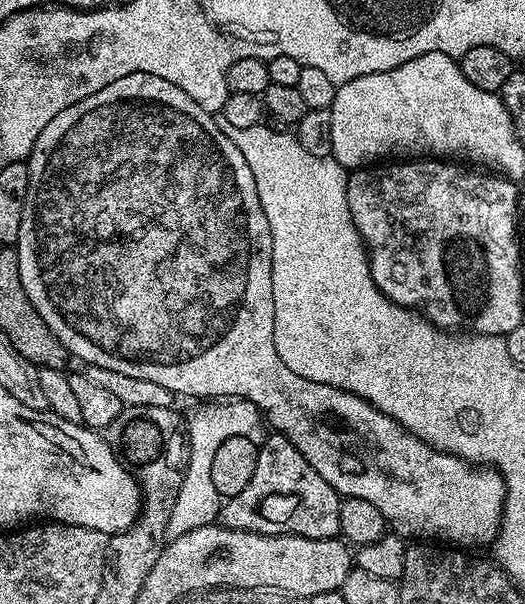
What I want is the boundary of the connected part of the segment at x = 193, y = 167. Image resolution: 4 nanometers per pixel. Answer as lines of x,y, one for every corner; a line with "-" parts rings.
140,71
129,73
129,77
121,77
117,81
113,81
113,85
105,85
105,89
97,89
97,93
85,97
85,101
77,101
77,105
69,105
69,109
61,109
61,113
57,113
57,117
53,117
53,121
49,121
49,125
45,125
45,129
41,129
31,154
27,156
25,162
29,169
29,193
25,197
25,213
21,217
21,233
17,244
21,285
25,285
25,293
29,293
29,301
33,301
33,309
37,309
37,313
41,313
41,317
45,317
45,325
49,325
49,329
53,329
53,333
59,338
61,345
65,345
68,356
75,358
76,355
83,362
83,365
101,369
113,369
113,373
125,373
125,377
145,377
145,381
157,381
157,385
165,385
165,389
169,389
176,397
196,395
196,400
199,401
218,401
228,397
247,399
250,403
259,407
265,416
266,422
270,426
271,423
275,426
272,428
287,429
283,427
291,427
289,438
301,453
301,457
305,457
305,461
309,461
309,465
313,465
313,469
317,469
317,473
321,473
321,477
325,477
325,481
329,481
329,485
333,485
333,489
338,491
340,496
361,497
361,501
369,501
372,505
377,505
377,509
381,509
381,513
387,518
390,530
396,535
403,536
404,540
442,541
444,544
454,545
459,549
475,549
475,546
483,547
486,543
487,546
494,544
499,535
499,526
503,520
503,506
507,496
507,482
503,480
498,471
488,469
483,465
476,466
476,464
468,463
467,460
461,457
439,451
436,447
430,447
429,444
421,441
409,429
401,426
396,419
381,413
381,409
369,405
369,401
365,401
348,391
337,389
333,385
321,385
317,381
305,381
305,377
297,377
297,373
293,373
293,369
289,369
289,365
285,365
285,361
281,361
281,357
277,357
277,345
273,341
273,321
275,320
273,273
271,272
273,237
269,229
269,221
265,217
265,209
261,205
261,197
257,197
257,185
253,181
253,173
249,173
249,164
245,162
245,157
241,157
241,149
237,149
237,145
233,145
233,141
229,141
229,137
225,137
225,133
221,133
216,116
210,111
201,109
201,105
197,105
197,101
193,101
193,97
189,97
189,93
181,93
181,89
177,89
177,85
169,85
169,81
165,81
161,77
153,77
149,73
141,73

